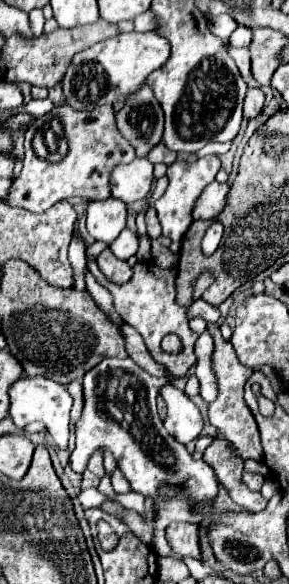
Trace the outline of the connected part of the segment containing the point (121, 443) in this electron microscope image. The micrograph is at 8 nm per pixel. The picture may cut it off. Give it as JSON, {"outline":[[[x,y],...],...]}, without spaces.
{"outline":[[[130,357],[126,359],[102,359],[102,363],[98,363],[94,369],[90,369],[84,375],[84,411],[80,421],[76,423],[76,449],[70,455],[70,465],[76,473],[84,473],[88,459],[96,453],[96,451],[110,451],[118,463],[118,469],[124,473],[124,477],[130,481],[132,491],[140,493],[140,495],[150,495],[156,501],[156,509],[158,509],[158,523],[154,527],[154,551],[158,553],[158,557],[170,557],[172,549],[164,537],[164,529],[168,527],[168,523],[176,521],[176,523],[194,523],[194,517],[190,515],[190,511],[186,511],[186,503],[180,501],[160,501],[156,499],[156,491],[160,483],[168,483],[168,485],[182,485],[186,497],[190,499],[198,499],[198,501],[212,501],[216,499],[218,493],[218,481],[216,475],[212,473],[214,469],[204,463],[204,461],[194,461],[192,455],[186,451],[186,447],[182,443],[178,443],[172,435],[168,435],[168,431],[162,425],[162,419],[156,411],[156,397],[160,393],[160,389],[170,383],[170,379],[166,377],[154,377],[150,373],[146,373],[140,365],[136,365]]]}

